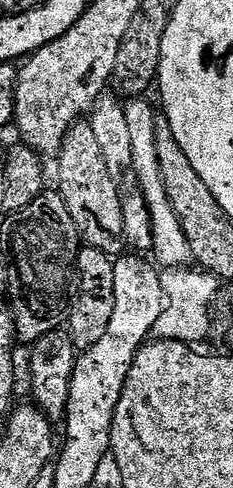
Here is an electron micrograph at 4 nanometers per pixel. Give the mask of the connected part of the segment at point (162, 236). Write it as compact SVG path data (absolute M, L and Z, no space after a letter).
M131 97L125 103L129 134L132 139L132 158L134 160L132 174L135 179L138 177L142 184L140 193L147 202L148 212L151 213L152 240L154 241L152 254L157 265L162 268L186 268L192 262L188 236L184 236L184 228L180 228L180 220L164 188L164 176L160 172L160 159L156 152L156 111L154 111L153 104L146 101L145 97Z

